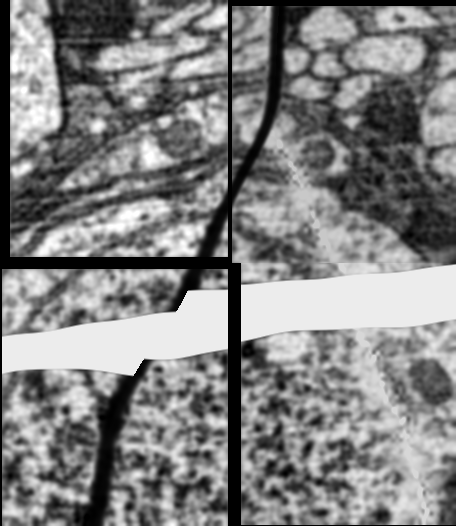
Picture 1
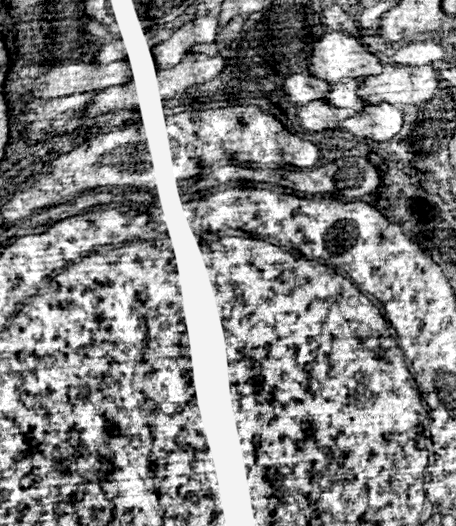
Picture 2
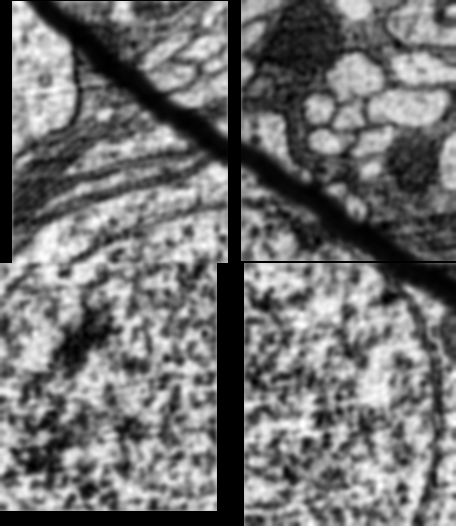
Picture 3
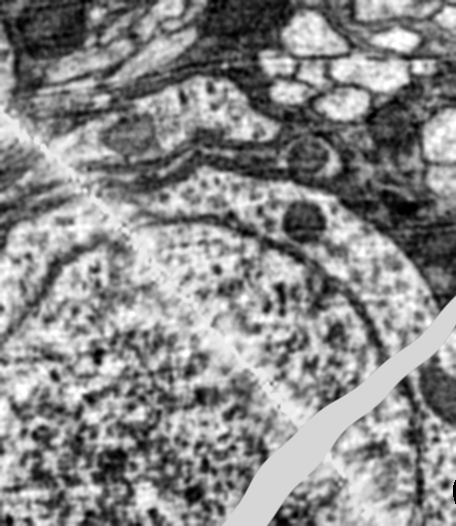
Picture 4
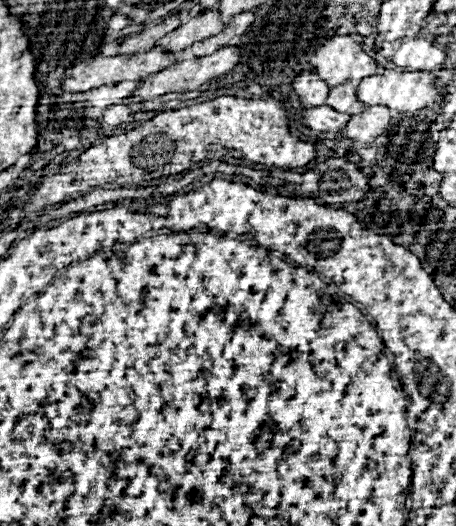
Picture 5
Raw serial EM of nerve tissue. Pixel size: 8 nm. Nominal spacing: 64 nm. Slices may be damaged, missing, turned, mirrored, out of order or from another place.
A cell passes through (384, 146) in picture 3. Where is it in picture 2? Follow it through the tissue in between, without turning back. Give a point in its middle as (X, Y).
(381, 123)

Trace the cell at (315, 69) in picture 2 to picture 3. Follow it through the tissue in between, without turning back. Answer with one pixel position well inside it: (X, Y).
(352, 74)

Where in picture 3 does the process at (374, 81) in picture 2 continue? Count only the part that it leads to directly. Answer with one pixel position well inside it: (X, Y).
(411, 108)

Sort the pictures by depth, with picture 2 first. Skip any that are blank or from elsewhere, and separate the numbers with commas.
2, 4, 5, 1, 3

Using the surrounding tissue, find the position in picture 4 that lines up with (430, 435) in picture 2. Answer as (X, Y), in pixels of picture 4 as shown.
(423, 443)

